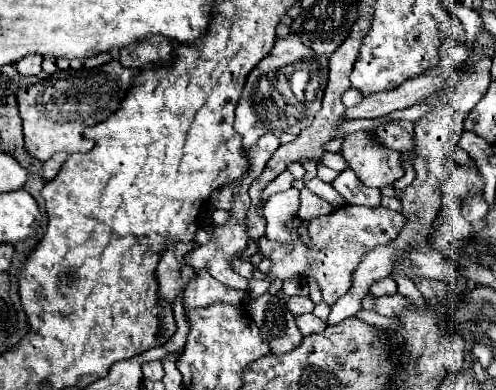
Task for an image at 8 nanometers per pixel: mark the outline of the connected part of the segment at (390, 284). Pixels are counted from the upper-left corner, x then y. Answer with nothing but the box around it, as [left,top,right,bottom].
[370,276,396,298]

